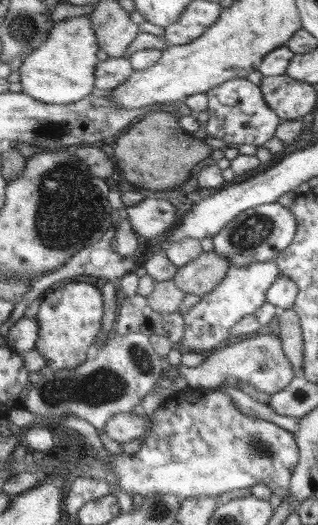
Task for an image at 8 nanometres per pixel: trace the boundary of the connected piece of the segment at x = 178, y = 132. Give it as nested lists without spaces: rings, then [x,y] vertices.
[[[151,113],[133,123],[127,133],[117,139],[115,159],[129,183],[151,191],[163,191],[173,187],[175,183],[181,185],[183,181],[187,181],[193,167],[209,157],[213,148],[205,142],[205,137],[189,133],[179,124],[178,118],[179,113]]]

